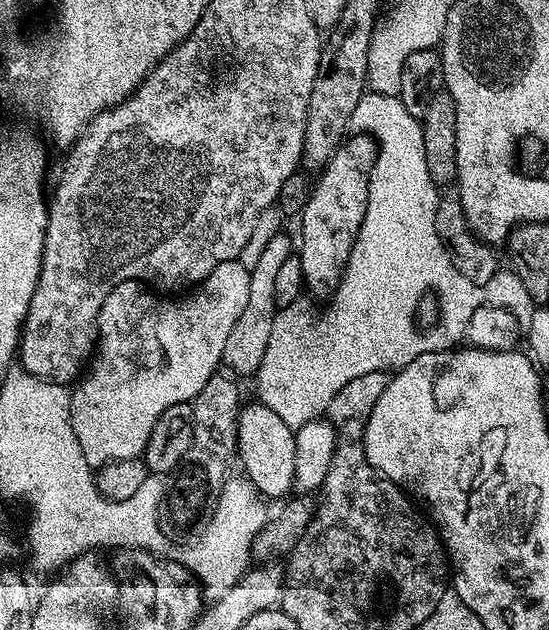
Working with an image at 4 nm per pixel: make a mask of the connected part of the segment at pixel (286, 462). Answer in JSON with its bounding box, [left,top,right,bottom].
[236,403,297,498]

